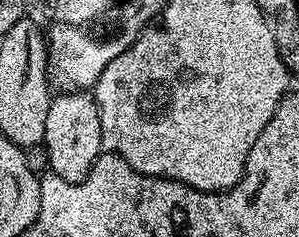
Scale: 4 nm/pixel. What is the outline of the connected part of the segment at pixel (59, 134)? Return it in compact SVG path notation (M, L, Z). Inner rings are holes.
M55 93L50 100L48 120L44 120L42 140L48 152L49 169L60 180L83 182L94 161L103 153L100 112L93 93Z

